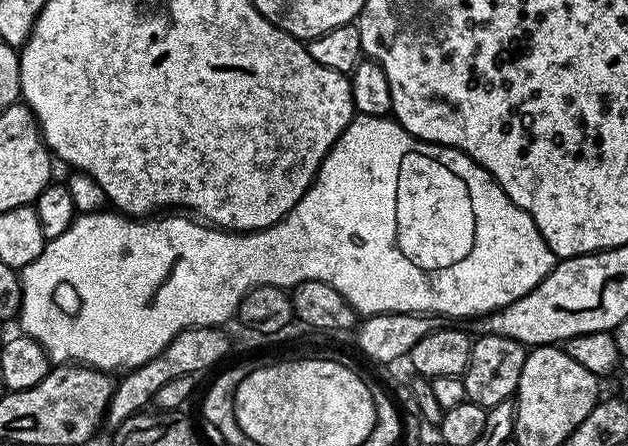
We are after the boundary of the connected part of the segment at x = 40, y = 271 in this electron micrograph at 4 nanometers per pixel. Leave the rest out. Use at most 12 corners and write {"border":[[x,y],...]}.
{"border":[[354,115],[285,219],[78,215],[50,361],[132,370],[258,284],[480,318],[553,252],[486,168]]}

